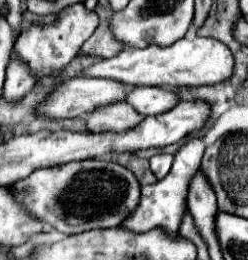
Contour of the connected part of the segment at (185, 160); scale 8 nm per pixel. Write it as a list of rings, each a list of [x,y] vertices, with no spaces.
[[[189,136],[181,144],[179,152],[175,154],[171,172],[163,180],[157,180],[155,184],[141,186],[141,202],[139,202],[139,206],[121,222],[119,228],[131,230],[131,232],[147,232],[147,230],[153,230],[153,228],[163,228],[169,236],[179,236],[179,226],[181,226],[183,214],[187,212],[189,182],[197,174],[203,152],[205,152],[205,140],[199,138],[199,136]]]

